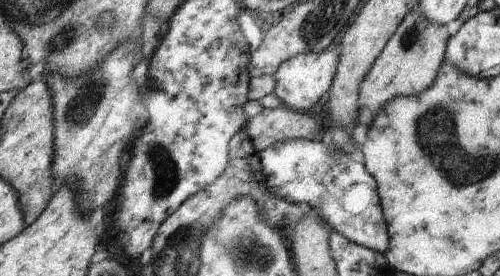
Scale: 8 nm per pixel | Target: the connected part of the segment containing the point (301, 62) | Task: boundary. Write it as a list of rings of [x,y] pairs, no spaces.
[[[323,51],[322,53],[308,52],[295,55],[279,65],[274,73],[274,95],[278,97],[284,106],[294,111],[309,114],[314,105],[330,89],[339,64],[339,52]]]

